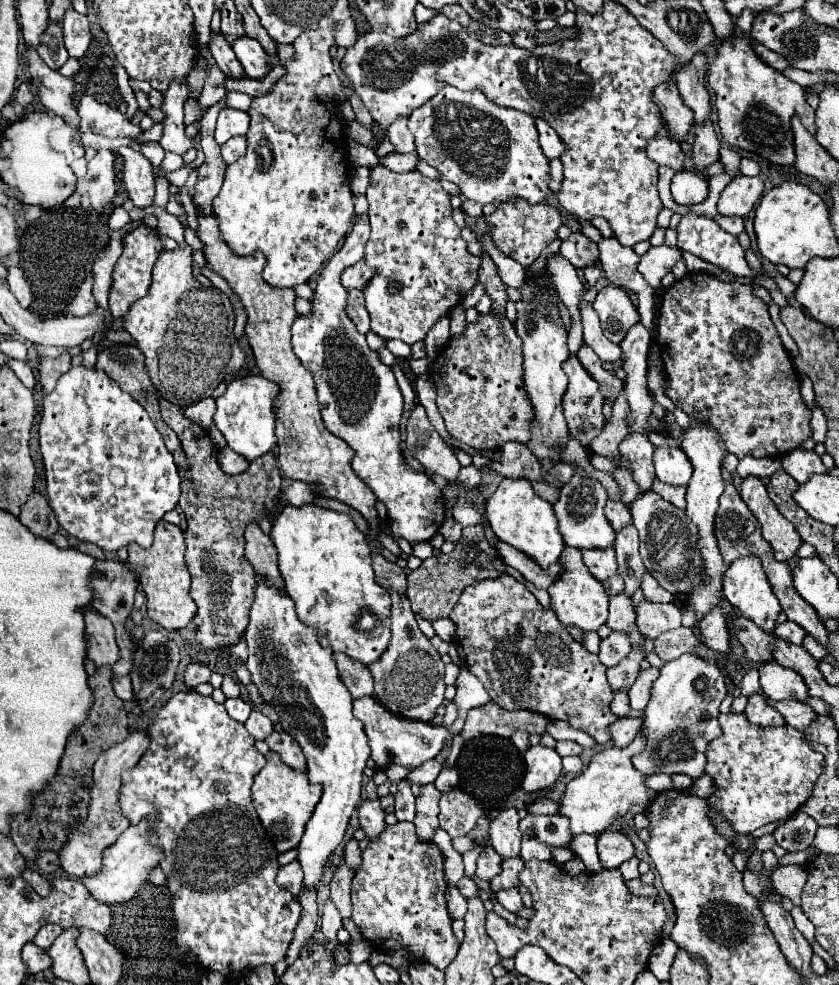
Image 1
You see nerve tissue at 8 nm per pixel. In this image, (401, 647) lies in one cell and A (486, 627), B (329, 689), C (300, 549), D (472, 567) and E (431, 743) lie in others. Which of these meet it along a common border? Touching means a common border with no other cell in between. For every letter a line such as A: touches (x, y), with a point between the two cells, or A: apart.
A: apart
B: apart
C: touches (389, 629)
D: touches (410, 604)
E: touches (398, 714)

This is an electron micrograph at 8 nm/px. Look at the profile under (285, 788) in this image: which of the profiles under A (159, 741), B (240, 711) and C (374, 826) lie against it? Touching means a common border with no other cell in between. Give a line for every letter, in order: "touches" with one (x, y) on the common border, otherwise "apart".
A: touches (256, 811)
B: apart
C: apart

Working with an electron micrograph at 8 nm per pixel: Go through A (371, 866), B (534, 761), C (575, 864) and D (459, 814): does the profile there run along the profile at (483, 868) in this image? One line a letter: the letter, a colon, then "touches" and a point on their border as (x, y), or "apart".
A: apart
B: apart
C: apart
D: apart

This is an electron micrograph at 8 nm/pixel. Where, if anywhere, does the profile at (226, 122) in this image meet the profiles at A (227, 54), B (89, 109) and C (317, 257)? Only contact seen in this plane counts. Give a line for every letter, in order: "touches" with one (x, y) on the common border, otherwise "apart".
A: apart
B: apart
C: touches (249, 122)

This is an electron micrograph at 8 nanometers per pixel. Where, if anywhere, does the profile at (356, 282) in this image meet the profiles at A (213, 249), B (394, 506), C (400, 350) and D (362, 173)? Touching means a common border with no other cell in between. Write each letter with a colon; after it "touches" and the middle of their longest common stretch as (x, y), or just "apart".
A: apart
B: touches (342, 273)
C: apart
D: apart

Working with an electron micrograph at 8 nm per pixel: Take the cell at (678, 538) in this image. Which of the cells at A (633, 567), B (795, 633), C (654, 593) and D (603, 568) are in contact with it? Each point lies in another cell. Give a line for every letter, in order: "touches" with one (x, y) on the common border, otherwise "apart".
A: touches (638, 547)
B: apart
C: touches (660, 583)
D: apart

